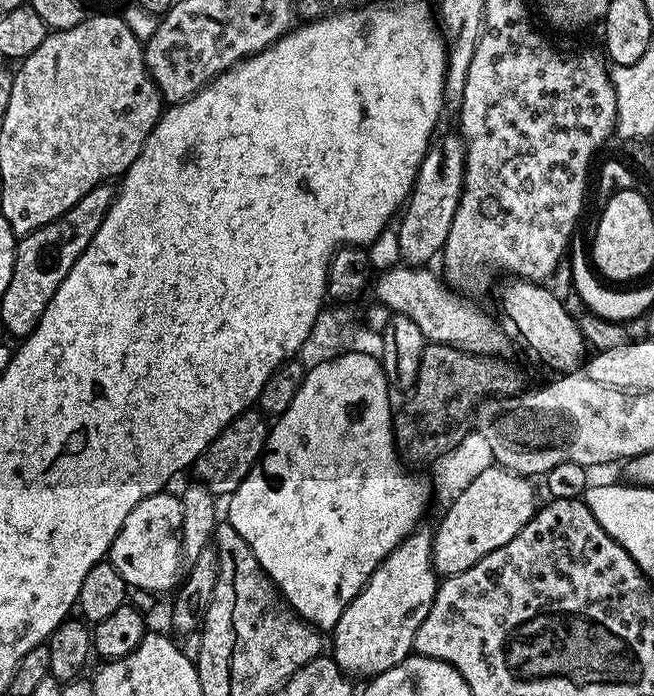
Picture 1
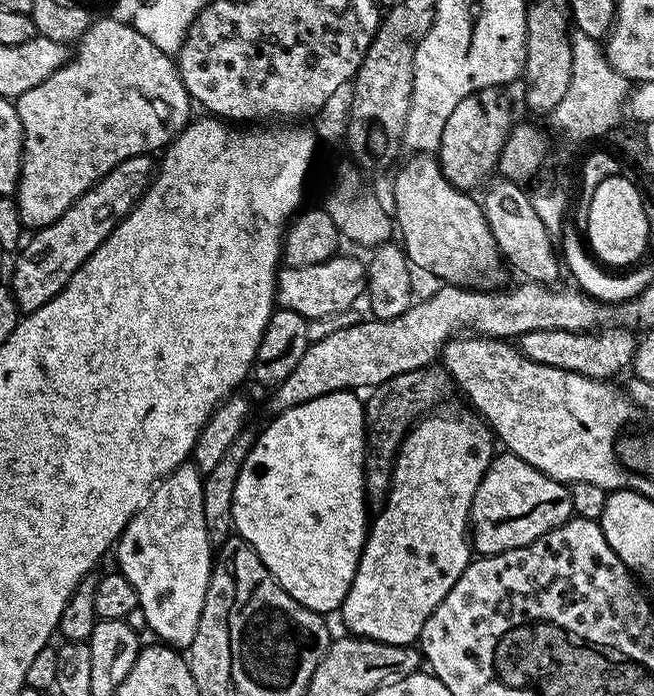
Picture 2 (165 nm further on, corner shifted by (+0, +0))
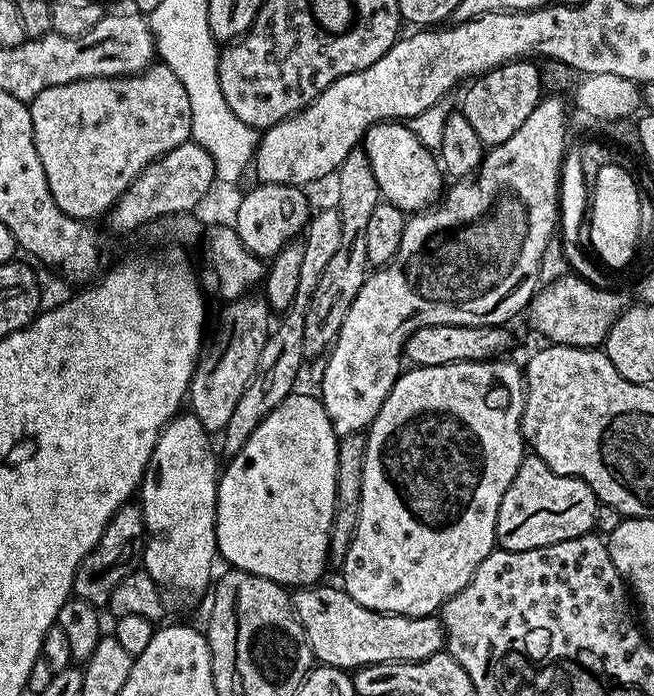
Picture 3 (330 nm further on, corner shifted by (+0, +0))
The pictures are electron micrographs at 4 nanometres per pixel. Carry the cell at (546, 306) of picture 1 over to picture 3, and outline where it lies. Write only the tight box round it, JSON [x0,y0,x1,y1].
[362,122,445,214]

